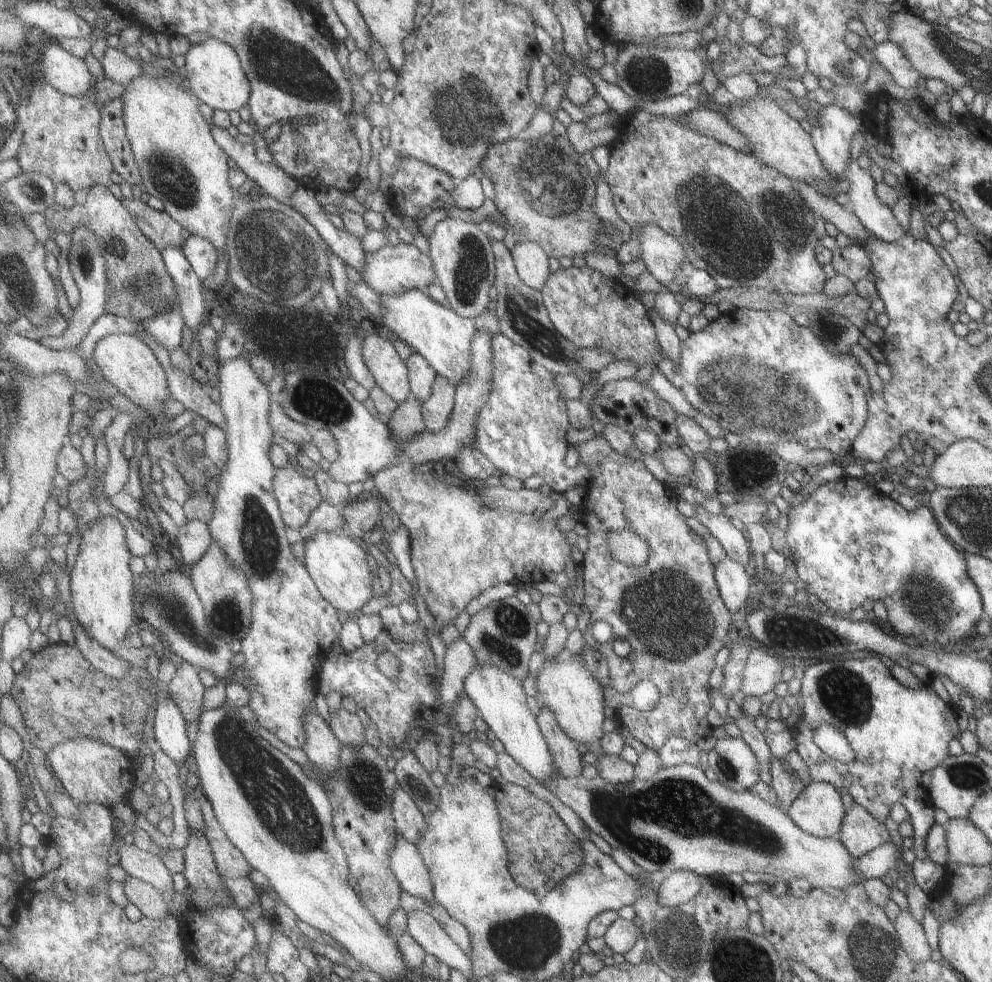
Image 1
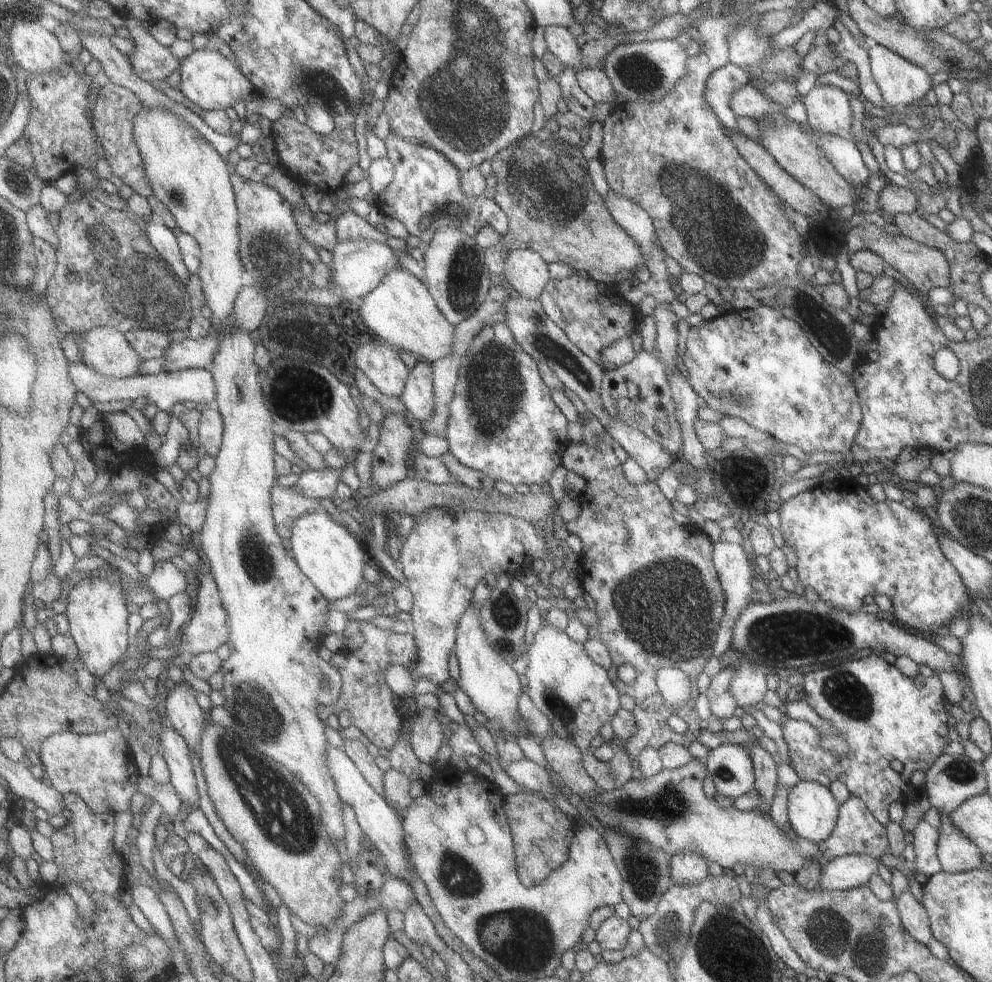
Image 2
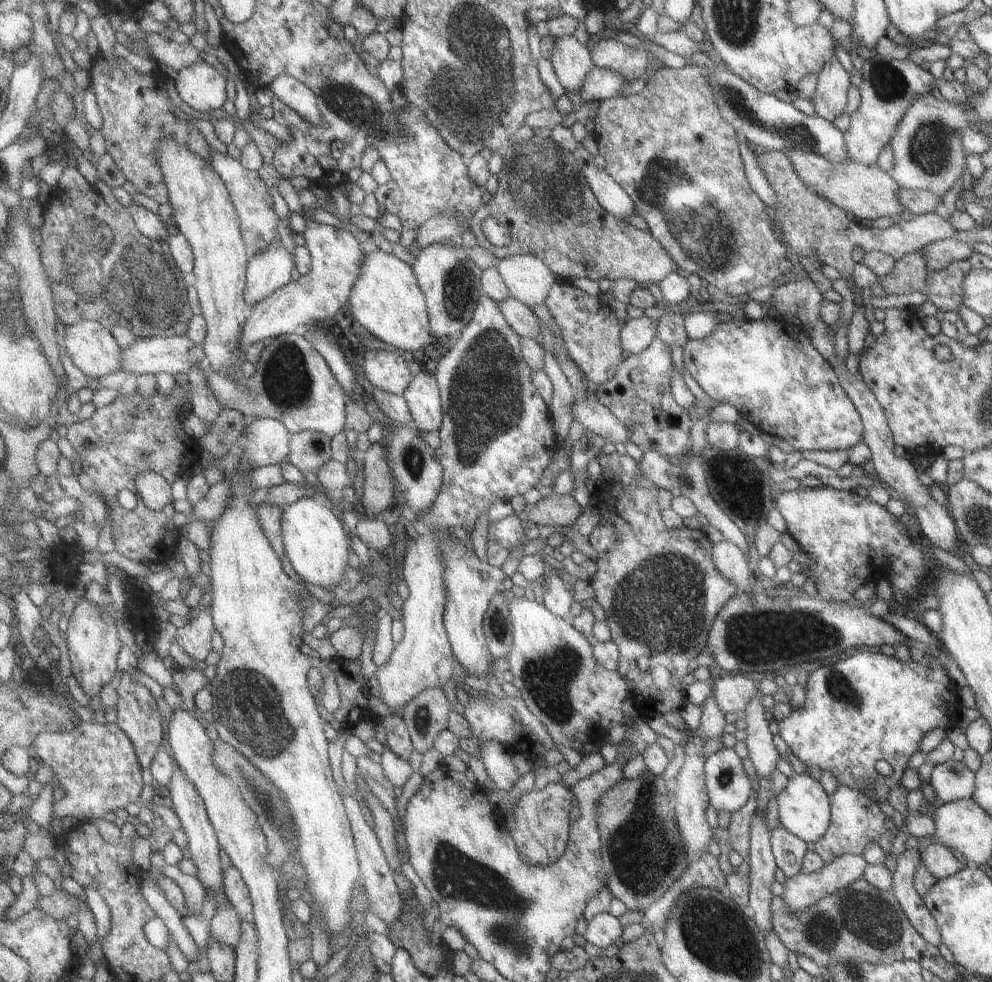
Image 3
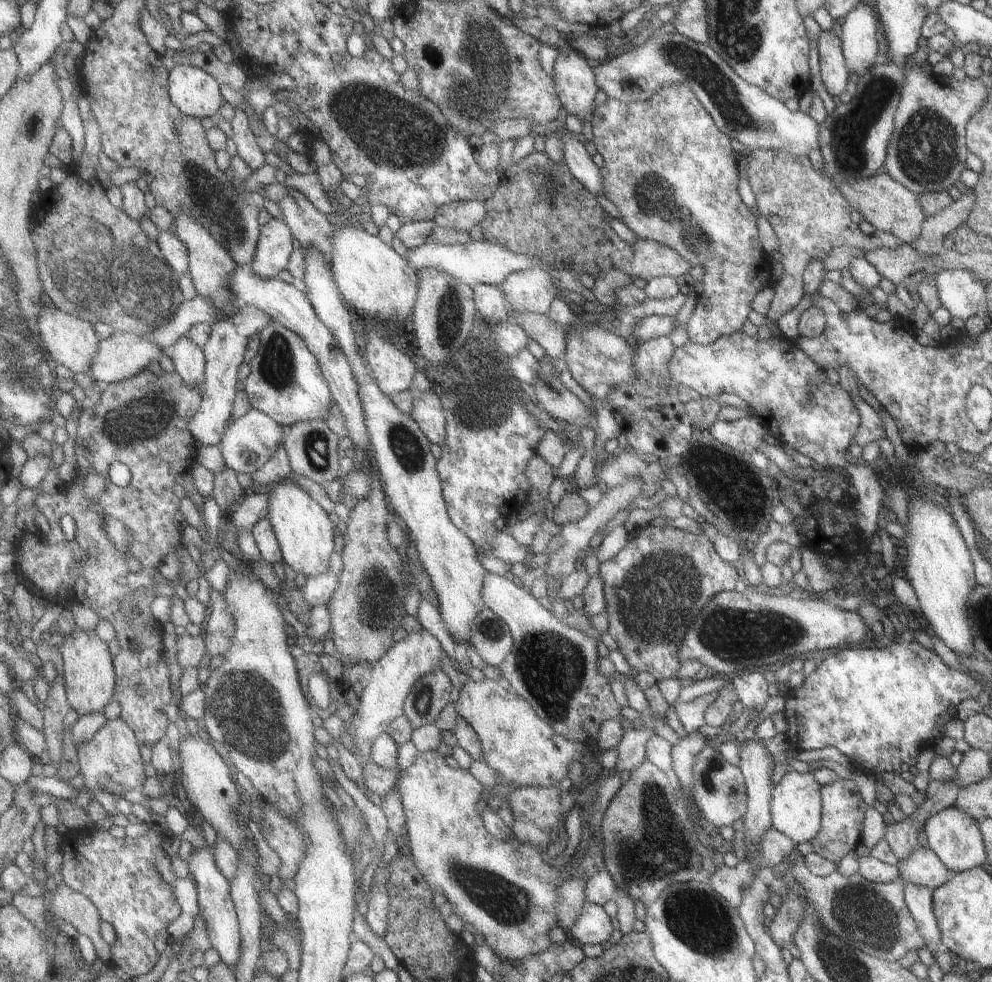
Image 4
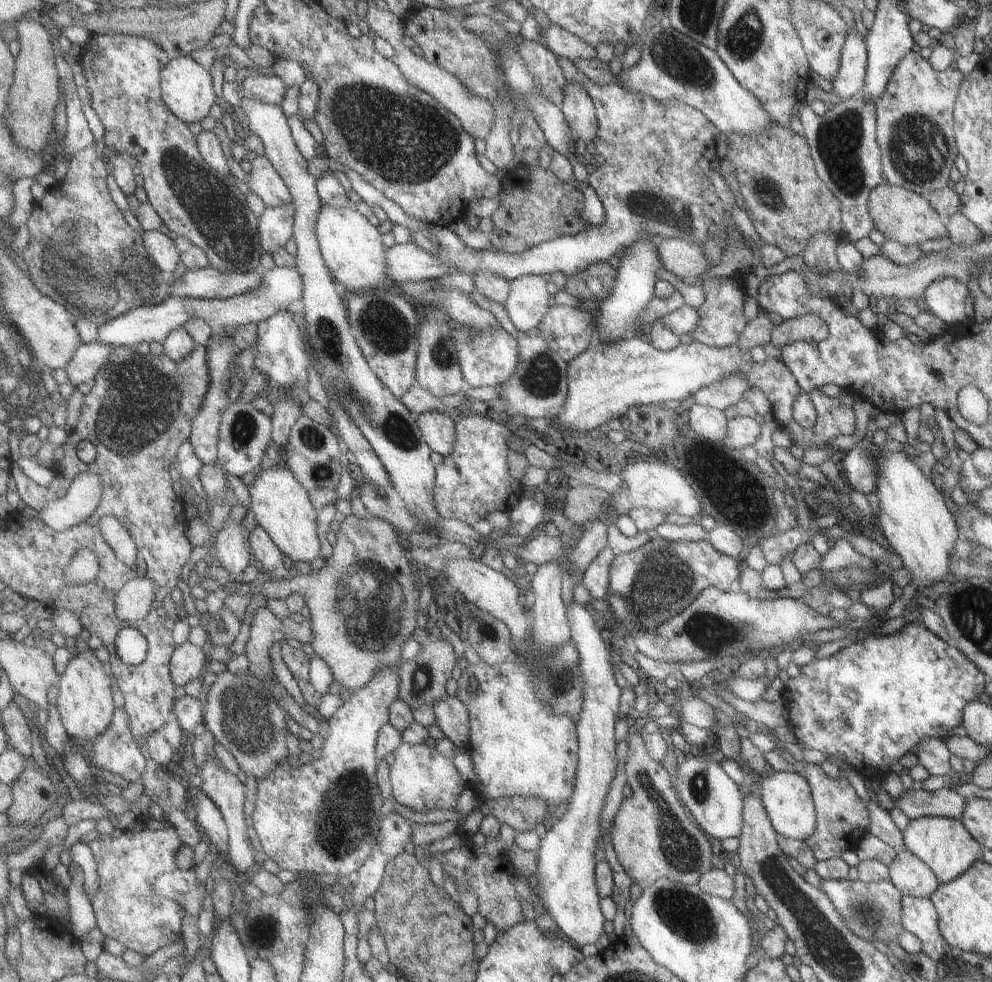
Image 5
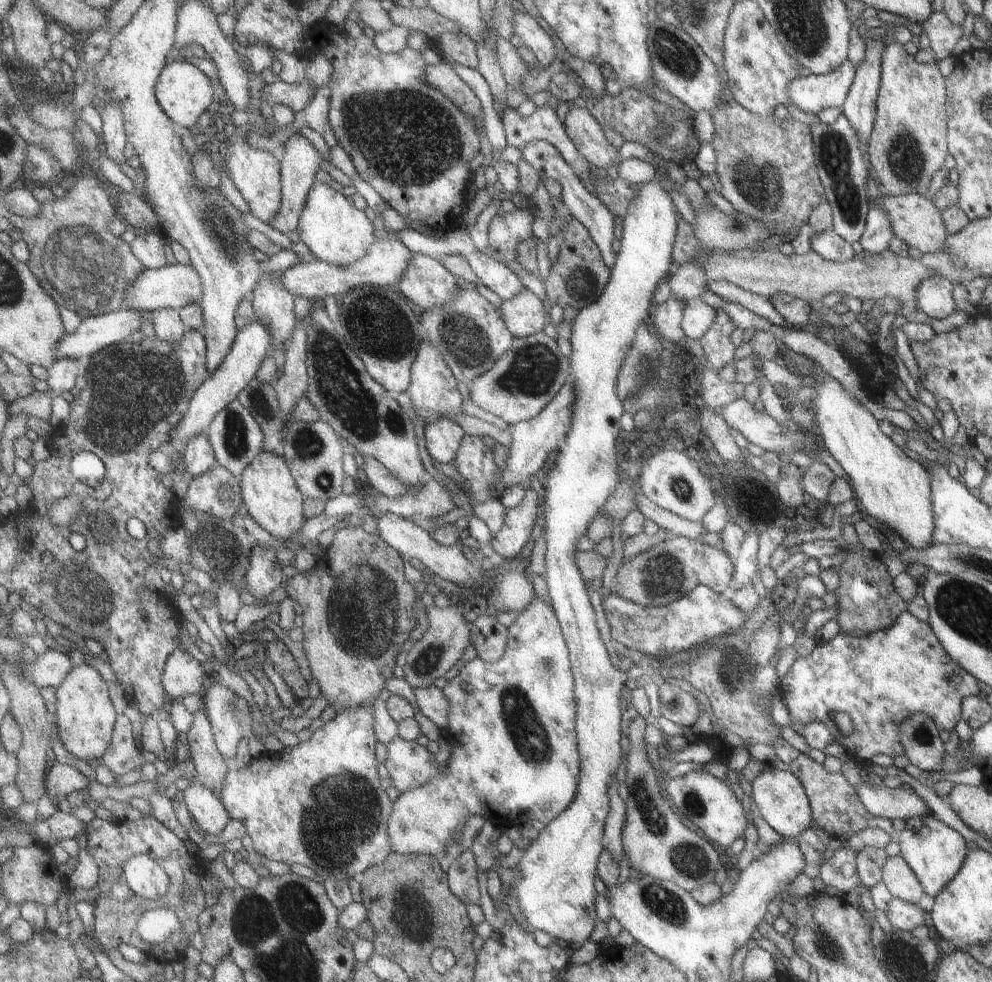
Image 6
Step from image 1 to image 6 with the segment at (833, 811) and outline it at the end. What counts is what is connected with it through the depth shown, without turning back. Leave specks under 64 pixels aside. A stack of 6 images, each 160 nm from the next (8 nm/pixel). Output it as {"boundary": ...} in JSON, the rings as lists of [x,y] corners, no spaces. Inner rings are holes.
{"boundary":[[[765,766],[751,782],[751,796],[758,820],[782,837],[800,836],[811,824],[810,809],[799,780],[778,767]]]}

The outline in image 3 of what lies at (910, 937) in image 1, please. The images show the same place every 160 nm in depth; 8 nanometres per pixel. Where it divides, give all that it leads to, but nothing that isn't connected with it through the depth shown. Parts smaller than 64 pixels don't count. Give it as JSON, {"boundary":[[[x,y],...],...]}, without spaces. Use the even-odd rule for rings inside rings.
{"boundary":[[[905,847],[904,852],[896,857],[890,891],[891,894],[894,894],[905,918],[914,926],[917,934],[920,934],[923,940],[929,944],[937,947],[940,942],[938,926],[912,885],[918,854],[919,852],[915,848],[908,850]]]}

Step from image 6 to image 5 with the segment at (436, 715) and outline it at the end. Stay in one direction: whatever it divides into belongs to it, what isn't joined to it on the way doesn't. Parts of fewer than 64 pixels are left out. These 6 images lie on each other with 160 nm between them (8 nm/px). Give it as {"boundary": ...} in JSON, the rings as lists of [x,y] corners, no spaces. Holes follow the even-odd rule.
{"boundary":[[[447,695],[433,706],[436,723],[458,749],[467,746],[470,737],[470,714],[467,705],[457,696]]]}

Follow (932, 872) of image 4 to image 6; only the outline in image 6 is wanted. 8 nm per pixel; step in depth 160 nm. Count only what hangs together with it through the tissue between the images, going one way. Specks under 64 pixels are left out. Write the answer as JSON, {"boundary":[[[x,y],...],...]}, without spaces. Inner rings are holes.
{"boundary":[[[899,855],[888,857],[881,868],[880,882],[887,888],[892,899],[917,904],[923,890]]]}

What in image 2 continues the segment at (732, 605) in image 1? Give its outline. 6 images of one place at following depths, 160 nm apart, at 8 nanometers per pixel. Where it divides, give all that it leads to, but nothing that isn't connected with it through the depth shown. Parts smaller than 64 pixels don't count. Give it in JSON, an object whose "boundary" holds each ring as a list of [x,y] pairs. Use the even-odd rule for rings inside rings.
{"boundary":[[[718,541],[712,544],[710,559],[715,569],[720,587],[724,594],[724,613],[719,621],[719,626],[716,632],[717,638],[713,642],[713,648],[711,648],[712,656],[720,657],[727,644],[730,644],[732,635],[732,626],[739,616],[740,610],[743,610],[744,606],[750,602],[749,595],[751,594],[751,580],[754,574],[751,572],[749,562],[747,562],[746,552],[743,552],[741,545],[735,543],[728,543],[727,541]]]}

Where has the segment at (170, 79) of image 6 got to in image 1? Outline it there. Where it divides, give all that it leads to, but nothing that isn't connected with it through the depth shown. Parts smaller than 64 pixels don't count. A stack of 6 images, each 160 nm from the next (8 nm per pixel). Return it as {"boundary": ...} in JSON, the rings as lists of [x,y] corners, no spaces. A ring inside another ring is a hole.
{"boundary":[[[208,37],[205,41],[193,45],[185,55],[184,68],[187,72],[188,88],[214,110],[233,112],[250,105],[252,84],[242,59],[239,58],[234,46],[215,37]]]}

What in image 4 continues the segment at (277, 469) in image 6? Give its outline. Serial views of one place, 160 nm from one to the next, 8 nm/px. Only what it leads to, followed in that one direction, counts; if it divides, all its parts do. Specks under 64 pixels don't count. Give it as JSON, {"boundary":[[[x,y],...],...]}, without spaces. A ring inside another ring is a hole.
{"boundary":[[[292,478],[273,484],[273,490],[269,494],[270,505],[267,517],[274,526],[283,553],[283,561],[305,578],[329,572],[329,560],[331,554],[335,552],[336,523],[329,518],[323,505]]]}

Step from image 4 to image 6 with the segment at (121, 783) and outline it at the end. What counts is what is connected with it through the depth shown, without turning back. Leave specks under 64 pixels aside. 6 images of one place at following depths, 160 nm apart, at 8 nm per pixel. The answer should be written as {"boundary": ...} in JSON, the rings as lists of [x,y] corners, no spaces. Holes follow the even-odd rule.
{"boundary":[[[119,714],[110,749],[103,754],[101,762],[115,774],[127,774],[127,772],[139,770],[145,765],[141,751],[133,736],[131,720],[125,714]]]}

